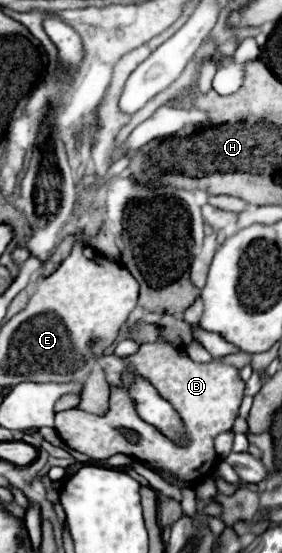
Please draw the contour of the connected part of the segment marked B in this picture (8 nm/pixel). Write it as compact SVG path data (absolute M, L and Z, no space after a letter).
M156 339L152 343L142 343L134 355L124 357L128 371L150 381L162 399L170 401L184 423L186 443L174 445L168 437L162 437L154 425L146 425L138 411L134 409L134 399L122 385L110 387L110 409L106 415L92 415L82 409L66 409L56 413L56 431L64 443L80 453L90 455L92 459L108 459L116 453L134 455L154 469L166 469L182 481L194 481L208 477L216 465L214 437L218 433L230 431L238 415L238 407L244 395L244 381L238 377L238 369L224 363L224 359L212 359L208 363L196 363L188 355L182 355L180 349L166 339Z

